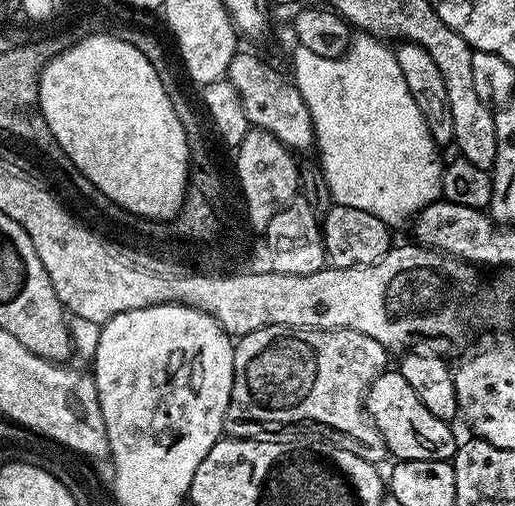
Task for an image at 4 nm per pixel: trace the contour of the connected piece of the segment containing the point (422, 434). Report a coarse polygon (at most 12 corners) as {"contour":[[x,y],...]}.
{"contour":[[398,370],[367,390],[396,460],[454,460],[452,424],[433,417]]}

